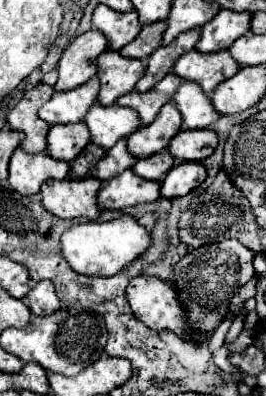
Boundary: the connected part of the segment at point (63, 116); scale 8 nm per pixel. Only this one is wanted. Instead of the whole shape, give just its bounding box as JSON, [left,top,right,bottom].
[39,77,99,125]

